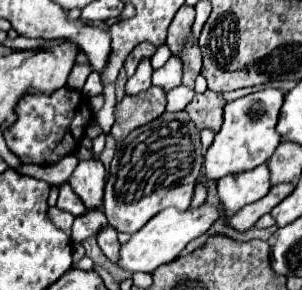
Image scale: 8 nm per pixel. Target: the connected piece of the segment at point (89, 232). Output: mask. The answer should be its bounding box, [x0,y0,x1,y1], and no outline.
[71,210,107,242]

